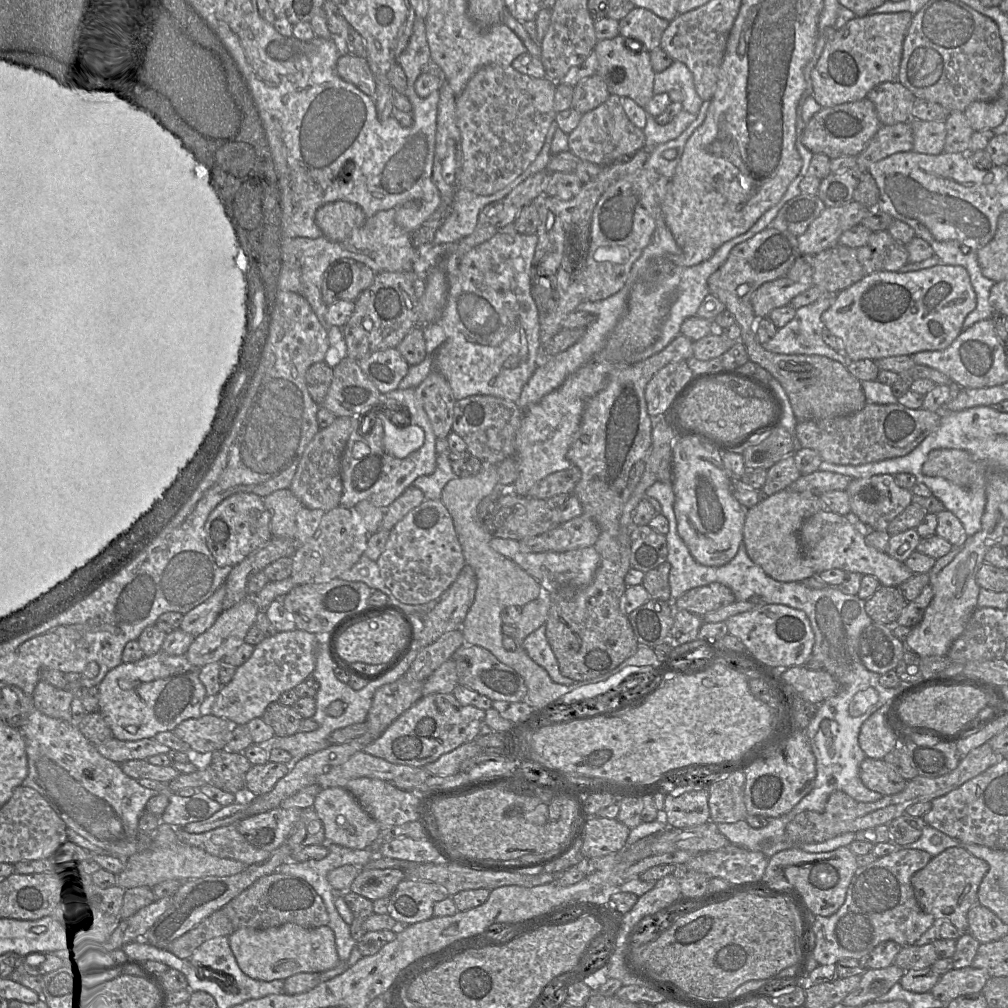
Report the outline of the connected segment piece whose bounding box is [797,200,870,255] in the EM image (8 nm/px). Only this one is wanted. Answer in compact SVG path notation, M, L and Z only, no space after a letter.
M855 200L838 207L825 207L808 229L797 237L799 255L817 255L836 246L841 234L858 225L869 212L869 208Z

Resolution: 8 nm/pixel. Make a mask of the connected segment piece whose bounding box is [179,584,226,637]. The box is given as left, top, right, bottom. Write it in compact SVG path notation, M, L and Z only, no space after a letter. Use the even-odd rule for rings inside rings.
M223 584L207 600L183 615L179 629L193 637L204 633L224 610L225 596L226 590Z

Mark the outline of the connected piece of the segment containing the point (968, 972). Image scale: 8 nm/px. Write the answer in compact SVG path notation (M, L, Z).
M971 966L961 969L951 969L931 989L931 994L943 1004L953 999L974 993L981 993L989 975L985 970Z

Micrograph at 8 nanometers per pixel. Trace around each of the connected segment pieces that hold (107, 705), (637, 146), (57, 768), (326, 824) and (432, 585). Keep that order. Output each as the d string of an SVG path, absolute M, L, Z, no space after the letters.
M163 652L144 656L136 662L121 663L111 669L98 685L98 711L111 729L113 738L122 741L154 738L160 732L173 731L186 719L202 716L200 707L207 695L199 679L199 672L200 668L191 664L185 655L170 656Z
M610 94L597 108L582 115L577 127L568 135L569 150L578 158L605 166L645 148L643 129L636 127L627 117L621 97Z
M35 709L20 730L25 740L28 759L28 774L22 784L36 790L67 828L86 842L87 858L99 854L125 861L131 855L149 849L150 839L143 842L143 836L138 831L138 821L146 811L148 800L159 794L158 791L141 786L137 780L122 771L120 764L103 757L74 723L49 717Z
M342 787L321 789L316 795L312 808L323 824L325 841L353 850L370 849L379 837L379 824L363 810L357 800Z
M424 500L390 531L377 565L386 587L398 602L421 605L437 602L466 565L454 522L445 504Z

